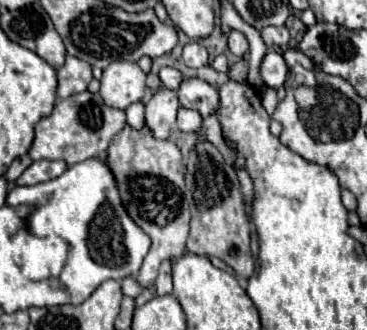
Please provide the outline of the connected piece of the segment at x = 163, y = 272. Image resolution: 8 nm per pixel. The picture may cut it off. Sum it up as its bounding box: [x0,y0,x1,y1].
[155,260,173,296]

